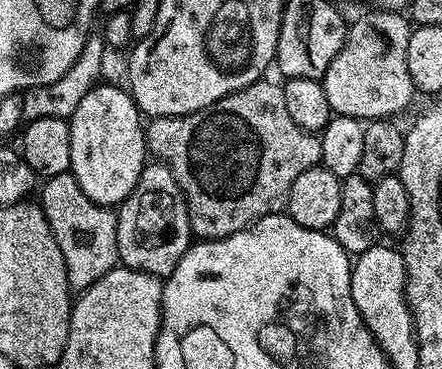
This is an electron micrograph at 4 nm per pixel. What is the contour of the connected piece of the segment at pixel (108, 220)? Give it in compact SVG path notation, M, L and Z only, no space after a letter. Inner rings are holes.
M72 173L46 178L40 186L39 205L47 216L55 244L59 244L59 252L63 252L69 289L73 292L89 290L118 265L117 215L110 207L92 202Z

